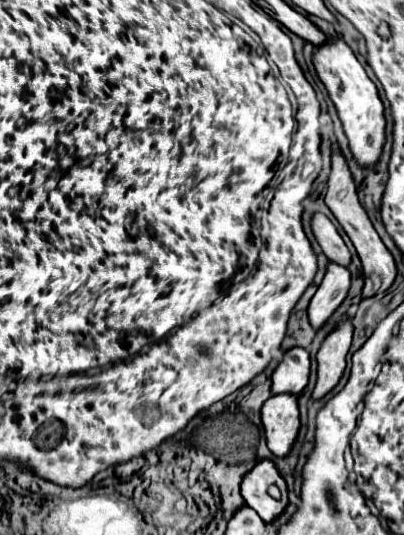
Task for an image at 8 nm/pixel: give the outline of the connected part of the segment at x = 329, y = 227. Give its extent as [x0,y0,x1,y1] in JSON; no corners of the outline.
[310,213,350,267]

